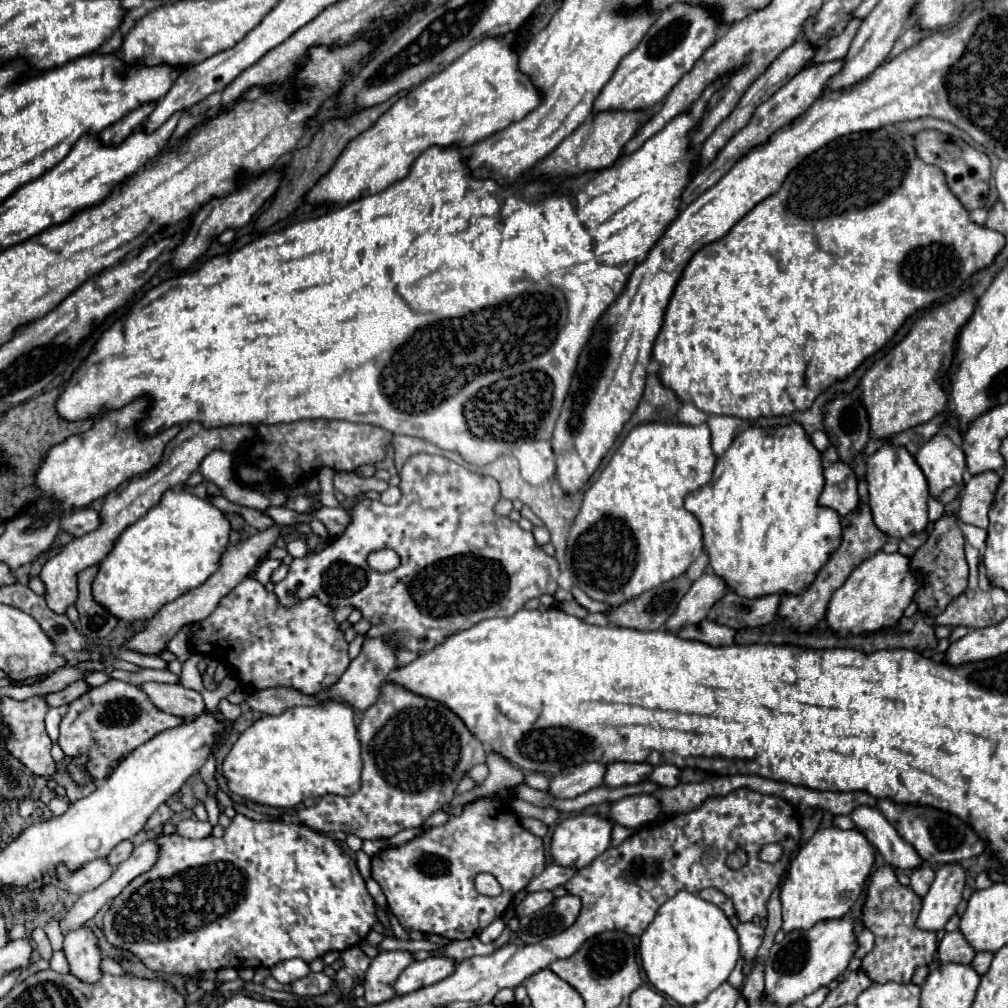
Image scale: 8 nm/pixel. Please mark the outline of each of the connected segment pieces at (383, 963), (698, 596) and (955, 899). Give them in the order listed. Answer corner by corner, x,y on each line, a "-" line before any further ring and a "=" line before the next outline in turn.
404,950
380,952
368,966
364,976
364,998
368,1004
382,1004
394,996
394,982
400,972
412,964
412,954
=
714,572
702,574
690,586
688,594
684,594
684,598
678,602
678,608
666,622
666,630
676,634
680,628
684,628
688,624
702,622
706,618
708,610
712,608
712,604
716,600
720,600
726,592
728,592
728,586
724,584
724,580
720,576
716,576
=
946,864
936,872
936,878
922,898
922,910
916,918
920,930
938,932
946,926
956,906
962,900
962,890
966,884
966,874
958,864

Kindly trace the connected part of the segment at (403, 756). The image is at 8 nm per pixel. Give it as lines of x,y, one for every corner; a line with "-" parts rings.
386,682
380,690
380,698
368,710
364,710
364,718
358,726
360,742
362,742
362,788
354,796
334,796
326,794
316,800
312,808
294,808
280,816
284,824
304,824
310,830
320,834
330,832
346,832
354,834
362,840
388,840
406,828
420,828
424,820
438,812
444,804
450,804
458,782
468,774
468,770
476,764
486,762
486,752
480,740
466,728
466,724
444,704
424,698
406,690
400,684

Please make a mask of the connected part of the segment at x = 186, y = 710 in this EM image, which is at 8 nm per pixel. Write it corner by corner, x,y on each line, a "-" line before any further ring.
148,682
148,684
142,684
140,688
150,696
154,706
160,708
162,712
180,716
184,720
196,720
200,714
206,712
200,692
184,688
182,684

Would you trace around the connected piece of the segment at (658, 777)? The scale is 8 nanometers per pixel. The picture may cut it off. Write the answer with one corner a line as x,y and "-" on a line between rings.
662,764
662,766
656,766
648,778
650,782
658,784
658,786
666,786
666,788
672,788
680,782
680,770
672,764

